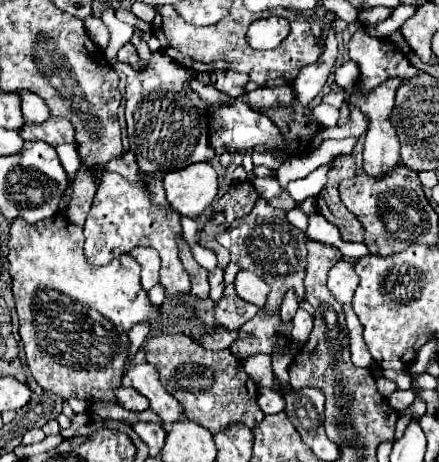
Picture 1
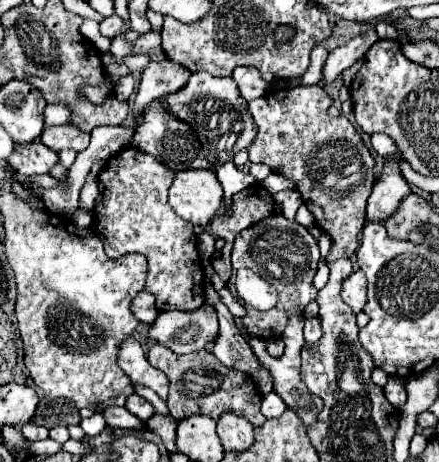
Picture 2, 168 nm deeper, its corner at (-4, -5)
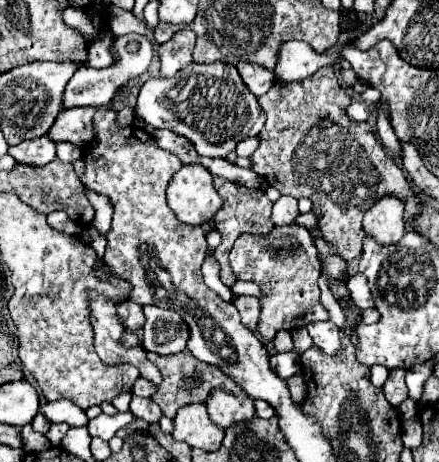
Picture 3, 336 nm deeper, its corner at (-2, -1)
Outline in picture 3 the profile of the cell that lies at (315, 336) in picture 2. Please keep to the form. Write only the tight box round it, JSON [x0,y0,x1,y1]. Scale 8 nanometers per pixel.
[307,321,341,353]

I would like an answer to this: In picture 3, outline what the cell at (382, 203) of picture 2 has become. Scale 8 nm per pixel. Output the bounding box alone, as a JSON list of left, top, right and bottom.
[363,195,405,245]

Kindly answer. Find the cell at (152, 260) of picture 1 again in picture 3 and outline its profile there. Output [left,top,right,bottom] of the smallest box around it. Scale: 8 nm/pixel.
[117,299,145,331]

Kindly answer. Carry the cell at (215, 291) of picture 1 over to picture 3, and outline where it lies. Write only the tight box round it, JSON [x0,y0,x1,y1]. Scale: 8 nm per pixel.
[233,295,259,331]

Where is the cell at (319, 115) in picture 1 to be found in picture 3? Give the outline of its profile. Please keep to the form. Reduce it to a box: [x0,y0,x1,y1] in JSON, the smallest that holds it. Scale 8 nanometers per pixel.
[346,101,370,122]

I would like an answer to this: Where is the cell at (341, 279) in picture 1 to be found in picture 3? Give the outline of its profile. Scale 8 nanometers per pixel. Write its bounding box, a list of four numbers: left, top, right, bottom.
[347,273,375,309]

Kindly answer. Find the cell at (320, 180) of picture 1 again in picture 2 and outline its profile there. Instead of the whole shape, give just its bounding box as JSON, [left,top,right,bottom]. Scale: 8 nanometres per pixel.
[263,173,295,195]

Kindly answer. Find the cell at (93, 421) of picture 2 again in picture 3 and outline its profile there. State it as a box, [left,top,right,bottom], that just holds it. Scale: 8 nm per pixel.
[87,411,137,441]

